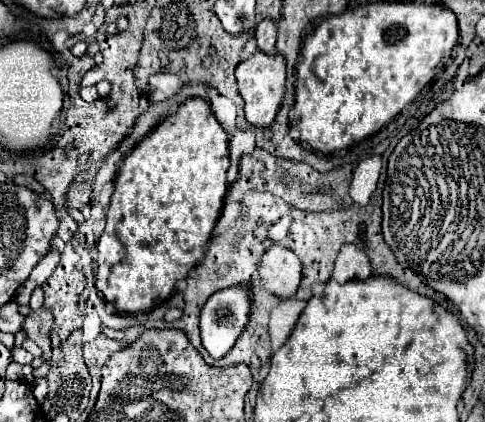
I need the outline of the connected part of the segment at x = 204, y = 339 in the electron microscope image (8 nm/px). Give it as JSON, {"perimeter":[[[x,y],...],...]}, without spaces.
{"perimeter":[[[239,283],[239,285],[225,287],[221,291],[215,291],[205,301],[199,315],[199,329],[201,329],[201,343],[213,359],[221,359],[239,339],[241,329],[245,329],[245,323],[249,321],[249,315],[251,315],[251,297],[253,297],[251,285]]]}

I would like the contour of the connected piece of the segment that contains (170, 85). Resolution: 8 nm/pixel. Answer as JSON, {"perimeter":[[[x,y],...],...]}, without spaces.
{"perimeter":[[[155,73],[151,75],[151,93],[147,93],[149,101],[165,101],[175,95],[183,87],[183,81],[173,73]]]}

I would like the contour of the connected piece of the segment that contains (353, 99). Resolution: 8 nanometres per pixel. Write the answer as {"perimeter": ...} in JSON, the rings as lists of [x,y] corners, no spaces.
{"perimeter":[[[393,1],[393,3],[367,3],[363,7],[357,9],[347,9],[341,15],[329,15],[325,17],[303,41],[303,49],[301,49],[301,63],[297,67],[297,89],[295,89],[295,107],[293,107],[293,121],[301,133],[301,141],[307,143],[313,151],[321,151],[321,153],[333,153],[337,149],[345,149],[351,147],[359,141],[363,141],[365,137],[375,135],[379,129],[383,129],[389,121],[393,121],[403,109],[405,105],[409,105],[419,93],[421,89],[435,77],[435,69],[441,67],[441,63],[449,57],[451,49],[455,47],[459,39],[459,29],[457,29],[457,17],[453,15],[453,11],[449,11],[443,5],[423,5],[423,3],[413,3],[413,1]]]}

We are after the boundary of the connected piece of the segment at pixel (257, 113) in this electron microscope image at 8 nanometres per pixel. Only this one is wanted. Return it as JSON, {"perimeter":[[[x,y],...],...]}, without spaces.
{"perimeter":[[[255,51],[247,61],[239,63],[235,69],[239,95],[245,101],[245,119],[257,127],[269,127],[281,107],[285,95],[285,59],[281,55],[265,55]]]}

